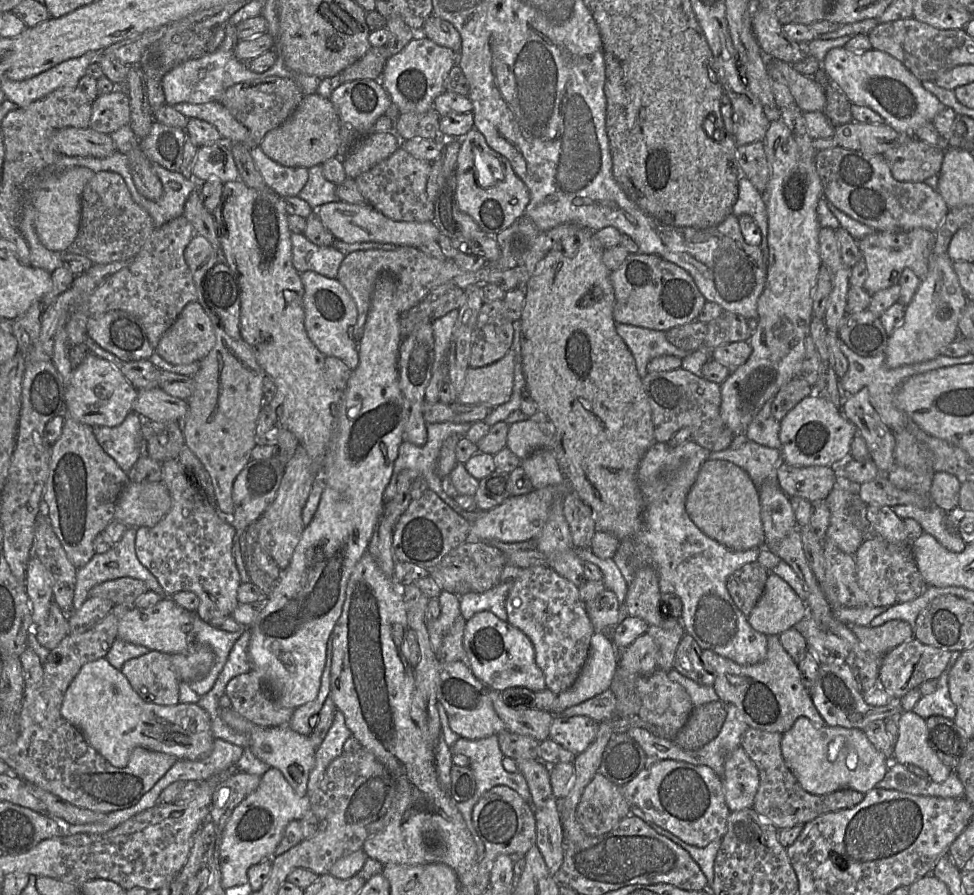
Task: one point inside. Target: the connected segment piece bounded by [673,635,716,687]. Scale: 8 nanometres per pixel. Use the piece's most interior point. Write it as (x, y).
(687, 661)

